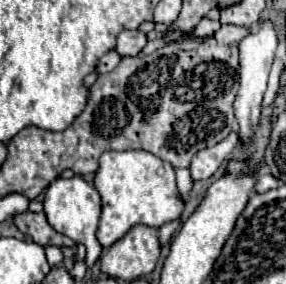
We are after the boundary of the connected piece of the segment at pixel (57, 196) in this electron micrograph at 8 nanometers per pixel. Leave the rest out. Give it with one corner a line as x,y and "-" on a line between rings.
73,176
71,180
57,178
45,190
43,212
47,214
47,222
49,222
51,228
55,228
57,232
69,236
77,244
85,244
85,248
87,248
85,266
93,268
93,264
97,262
97,258
99,258
99,254
103,250
101,244
95,238
95,232
99,228
99,218
101,218
101,198
99,198
97,190
91,184
87,184
81,176

